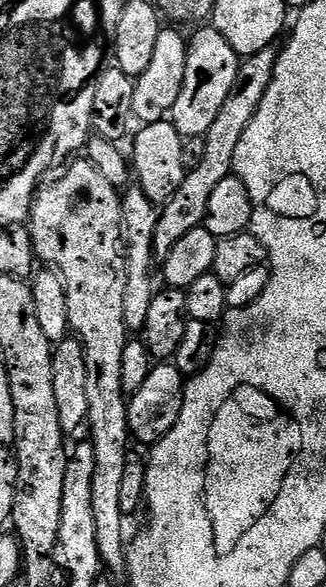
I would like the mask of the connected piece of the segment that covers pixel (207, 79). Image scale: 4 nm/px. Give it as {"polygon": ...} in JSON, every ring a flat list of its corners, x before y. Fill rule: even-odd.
{"polygon":[[198,27,188,41,188,67,184,67,184,87,180,87,180,99,176,99,176,107,172,120,176,131,183,139,187,137,205,137,208,127,212,127,216,115,220,115,220,107,224,107,224,99,228,99,228,91,232,91,232,83,236,83,236,75,240,58,236,51,212,27]]}

